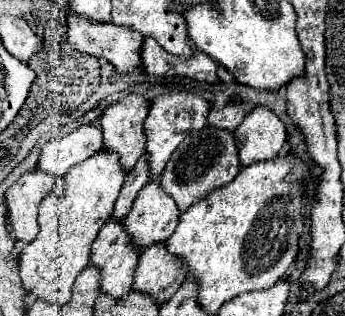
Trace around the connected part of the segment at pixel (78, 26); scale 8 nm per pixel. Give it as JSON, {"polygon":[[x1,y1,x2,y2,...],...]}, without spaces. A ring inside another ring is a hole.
{"polygon":[[67,17,69,25,69,45,81,53,89,53,93,57,103,57,117,67,117,71,131,71,141,67,141,43,143,35,135,33,135,29,119,29,115,23,95,25,95,21,83,21,83,17]]}

